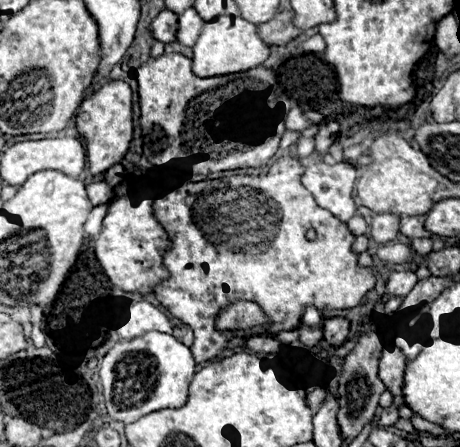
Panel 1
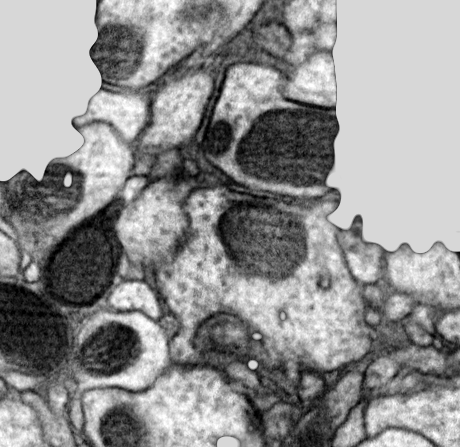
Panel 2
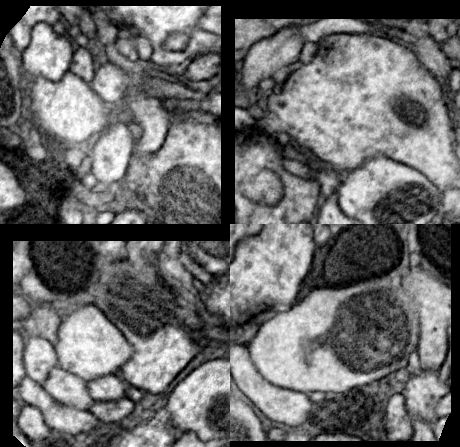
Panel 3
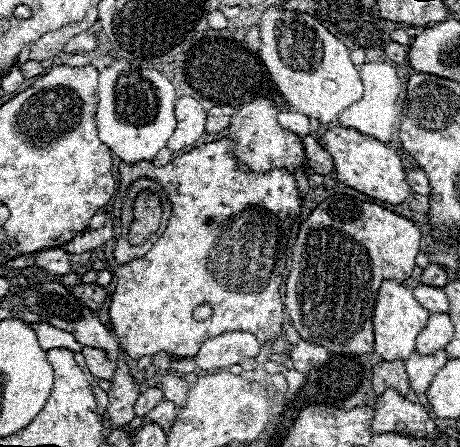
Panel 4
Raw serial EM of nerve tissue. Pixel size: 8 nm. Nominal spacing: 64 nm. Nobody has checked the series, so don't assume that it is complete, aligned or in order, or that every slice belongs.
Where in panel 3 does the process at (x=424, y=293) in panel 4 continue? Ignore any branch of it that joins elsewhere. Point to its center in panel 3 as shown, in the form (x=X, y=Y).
(x=109, y=389)

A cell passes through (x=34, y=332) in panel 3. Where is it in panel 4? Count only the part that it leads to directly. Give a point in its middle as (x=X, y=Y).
(x=389, y=374)

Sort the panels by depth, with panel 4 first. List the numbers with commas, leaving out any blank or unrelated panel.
4, 2, 1, 3

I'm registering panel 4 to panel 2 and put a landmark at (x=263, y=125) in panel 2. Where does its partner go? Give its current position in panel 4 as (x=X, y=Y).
(x=357, y=253)

